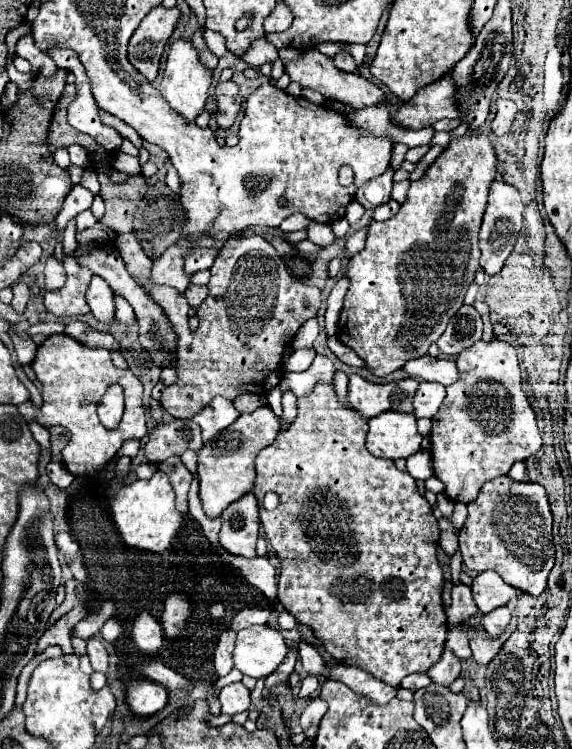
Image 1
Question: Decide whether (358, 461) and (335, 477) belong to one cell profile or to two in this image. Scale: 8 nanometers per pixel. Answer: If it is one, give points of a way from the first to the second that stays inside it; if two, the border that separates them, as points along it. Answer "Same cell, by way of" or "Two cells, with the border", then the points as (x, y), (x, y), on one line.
Same cell, by way of (337, 473)

